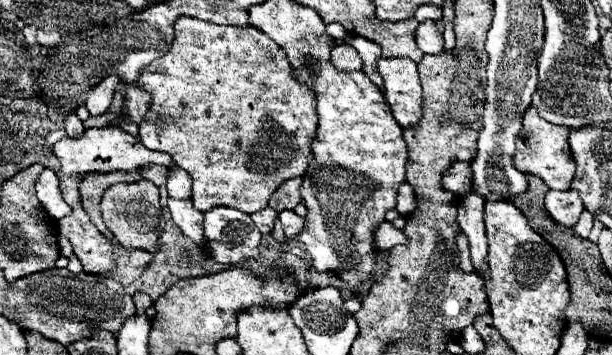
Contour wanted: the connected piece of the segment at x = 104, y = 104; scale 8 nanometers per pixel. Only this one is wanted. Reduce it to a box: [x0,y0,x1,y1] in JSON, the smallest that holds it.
[86,76,120,116]

